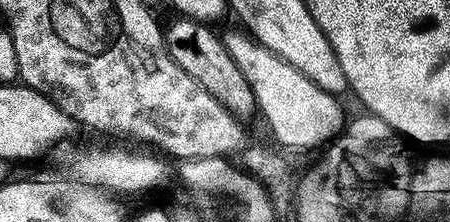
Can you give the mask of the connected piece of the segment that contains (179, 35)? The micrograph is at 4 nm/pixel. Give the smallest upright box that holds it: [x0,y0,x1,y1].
[164,18,258,120]

